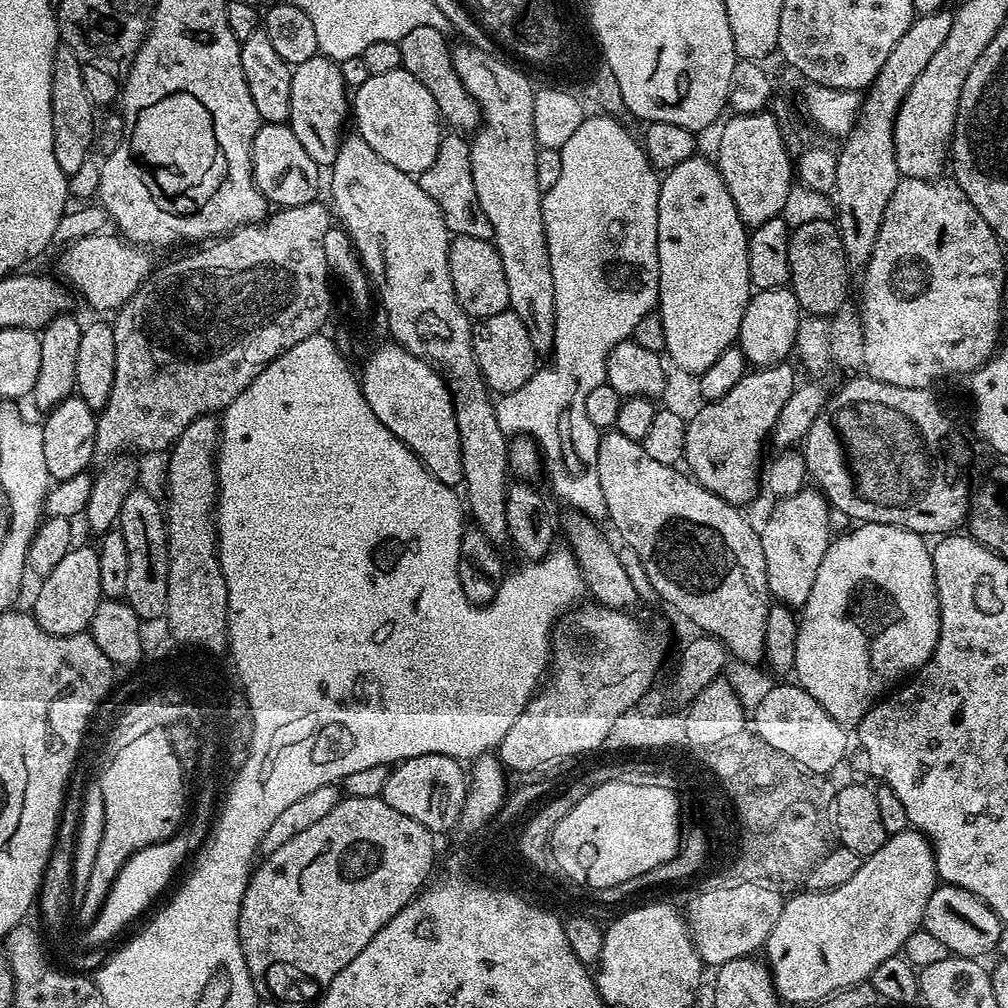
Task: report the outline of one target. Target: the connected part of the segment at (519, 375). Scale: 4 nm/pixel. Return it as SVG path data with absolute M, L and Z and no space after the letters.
M510 310L483 317L473 327L472 357L476 360L485 385L496 394L507 394L524 388L538 369L538 353L534 350L534 342L530 342L530 330L526 330L522 318Z

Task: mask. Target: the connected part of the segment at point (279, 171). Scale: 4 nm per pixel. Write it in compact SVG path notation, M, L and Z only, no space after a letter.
M261 123L252 143L252 179L260 187L260 192L270 202L280 208L293 208L313 203L320 192L321 165L306 154L302 142L294 138L294 130L287 124Z

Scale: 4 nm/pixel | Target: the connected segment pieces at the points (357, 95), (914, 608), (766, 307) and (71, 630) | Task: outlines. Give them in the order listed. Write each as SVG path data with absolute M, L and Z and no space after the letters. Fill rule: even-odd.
M403 66L398 70L390 70L387 74L374 74L366 78L366 82L362 82L362 86L354 90L350 112L354 117L354 124L356 120L355 131L366 142L366 146L370 146L370 150L374 150L378 158L386 158L390 166L398 166L398 170L409 174L419 174L434 162L442 139L440 111L430 90L426 90L426 86L422 86L422 82L418 82L418 78L414 78L414 74L410 74Z
M860 522L853 528L856 528L853 532L844 532L841 536L839 533L833 539L826 550L826 558L822 558L822 566L818 566L818 575L814 577L814 587L810 590L810 598L806 598L806 602L802 605L802 615L799 617L800 629L796 643L796 667L794 669L795 679L800 687L806 689L810 698L814 698L814 702L818 702L818 706L822 706L822 710L826 710L829 718L841 726L859 725L860 719L872 709L872 705L877 700L881 699L889 690L895 689L905 678L919 672L924 667L924 663L934 654L940 633L940 603L936 593L932 554L929 545L924 545L927 544L925 537L893 524Z
M791 287L761 288L748 297L748 305L742 314L742 326L738 337L738 347L747 358L749 365L769 368L785 363L788 355L793 355L797 347L797 336L802 321L800 303Z
M74 546L50 570L50 574L39 581L36 601L30 607L31 615L36 617L38 626L55 636L69 636L79 632L88 632L92 627L94 614L100 608L102 599L101 575L99 573L99 554L95 547Z

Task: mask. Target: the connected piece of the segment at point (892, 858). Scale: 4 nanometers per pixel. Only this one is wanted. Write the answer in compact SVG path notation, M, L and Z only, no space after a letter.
M910 826L904 832L889 836L881 848L874 850L874 854L863 857L858 874L854 874L850 882L829 892L800 890L789 895L783 901L778 922L774 922L774 930L770 930L770 938L762 949L777 996L785 1005L812 1006L844 988L865 983L873 970L897 955L906 938L923 925L926 902L930 902L930 894L934 894L936 887L936 852L931 839Z

